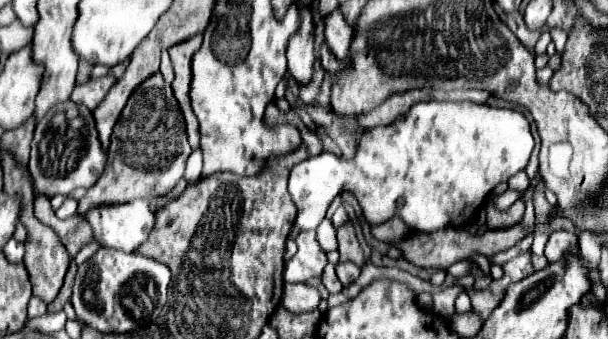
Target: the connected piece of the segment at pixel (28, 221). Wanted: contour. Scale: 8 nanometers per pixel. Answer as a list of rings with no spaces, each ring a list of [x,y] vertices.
[[[26,210],[26,214],[22,214],[22,224],[26,228],[30,228],[30,242],[26,244],[26,256],[24,256],[24,266],[28,270],[28,276],[30,276],[30,282],[32,282],[32,294],[42,298],[46,304],[50,304],[60,288],[62,288],[62,282],[64,282],[64,276],[66,276],[66,270],[68,270],[68,264],[70,264],[70,254],[66,252],[66,248],[62,246],[60,238],[56,236],[56,232],[48,226],[44,226],[36,216],[34,216],[34,210]]]

